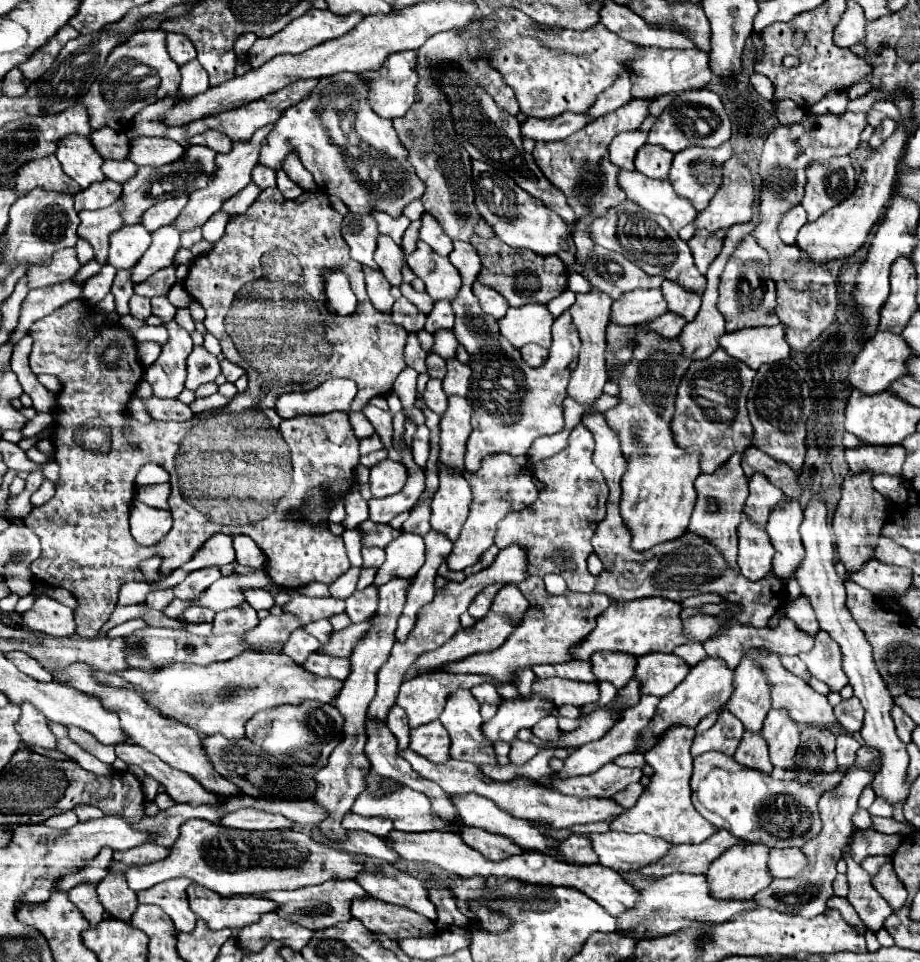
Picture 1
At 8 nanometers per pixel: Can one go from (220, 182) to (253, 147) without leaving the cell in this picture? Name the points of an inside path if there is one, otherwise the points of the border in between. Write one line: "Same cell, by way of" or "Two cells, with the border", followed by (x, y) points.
Same cell, by way of (229, 164)

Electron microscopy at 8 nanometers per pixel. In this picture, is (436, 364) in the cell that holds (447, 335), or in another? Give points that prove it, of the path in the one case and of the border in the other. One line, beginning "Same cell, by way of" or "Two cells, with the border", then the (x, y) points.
Two cells, with the border (430, 353), (438, 354), (438, 356), (442, 356), (446, 360)

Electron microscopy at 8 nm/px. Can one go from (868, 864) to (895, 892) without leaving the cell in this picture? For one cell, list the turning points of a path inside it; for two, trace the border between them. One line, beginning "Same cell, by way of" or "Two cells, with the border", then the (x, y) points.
Two cells, with the border (871, 877), (878, 875), (878, 872), (881, 871), (881, 867), (887, 862), (886, 858)

